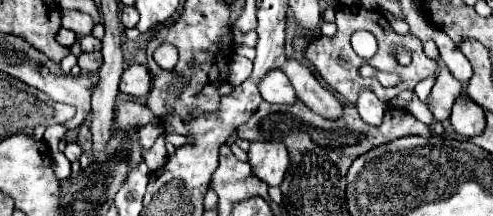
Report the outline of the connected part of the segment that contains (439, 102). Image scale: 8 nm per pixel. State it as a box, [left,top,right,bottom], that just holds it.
[427,65,461,121]

